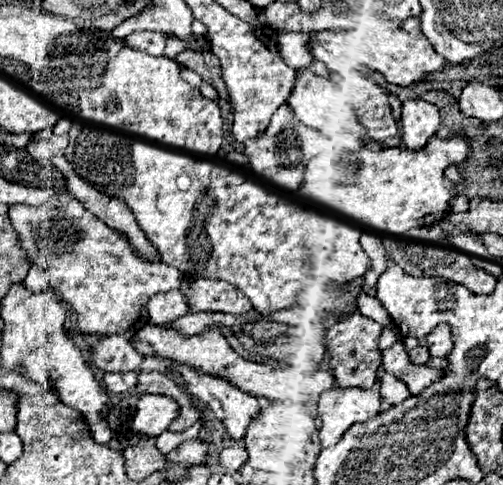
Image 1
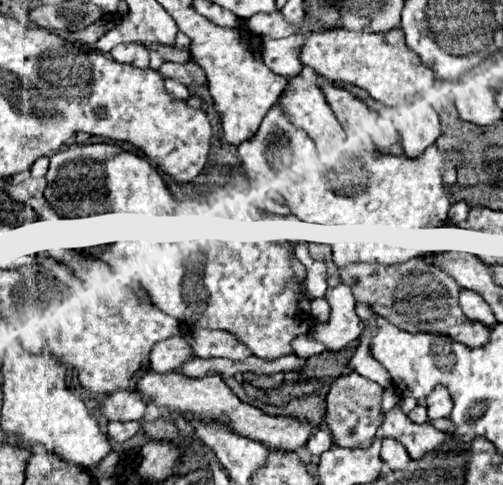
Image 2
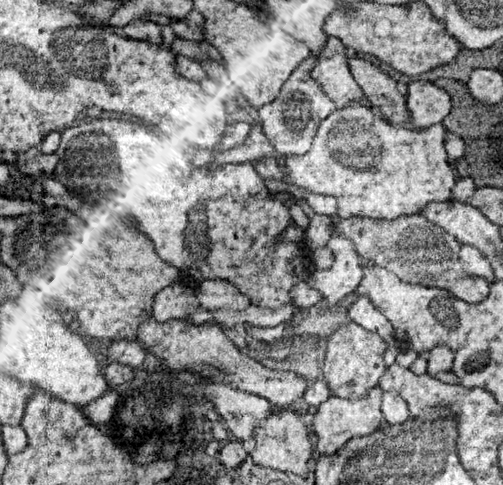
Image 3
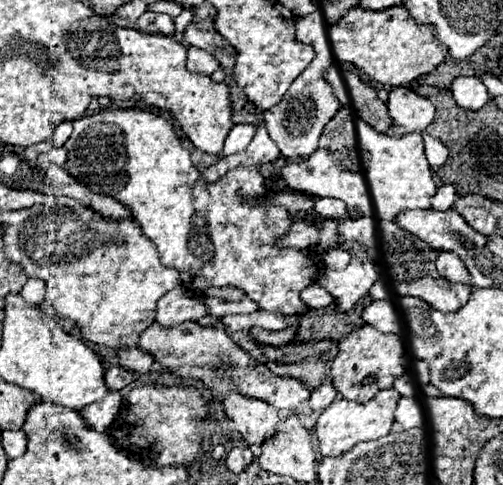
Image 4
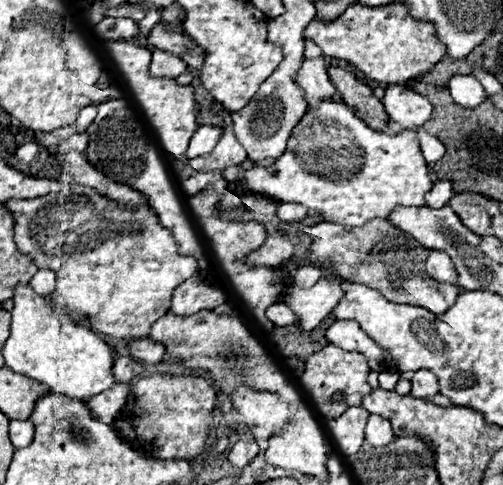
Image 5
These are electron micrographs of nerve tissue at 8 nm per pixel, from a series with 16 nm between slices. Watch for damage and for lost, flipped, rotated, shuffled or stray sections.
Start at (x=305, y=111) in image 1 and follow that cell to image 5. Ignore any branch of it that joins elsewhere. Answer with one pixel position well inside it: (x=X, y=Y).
(x=313, y=77)

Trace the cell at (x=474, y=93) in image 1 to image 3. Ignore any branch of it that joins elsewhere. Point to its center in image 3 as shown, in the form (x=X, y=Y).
(x=488, y=86)

